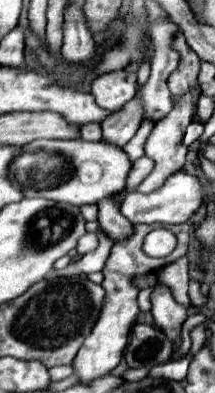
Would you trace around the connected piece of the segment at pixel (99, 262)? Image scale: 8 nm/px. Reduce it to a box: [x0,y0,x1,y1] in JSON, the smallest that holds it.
[53,230,113,276]

